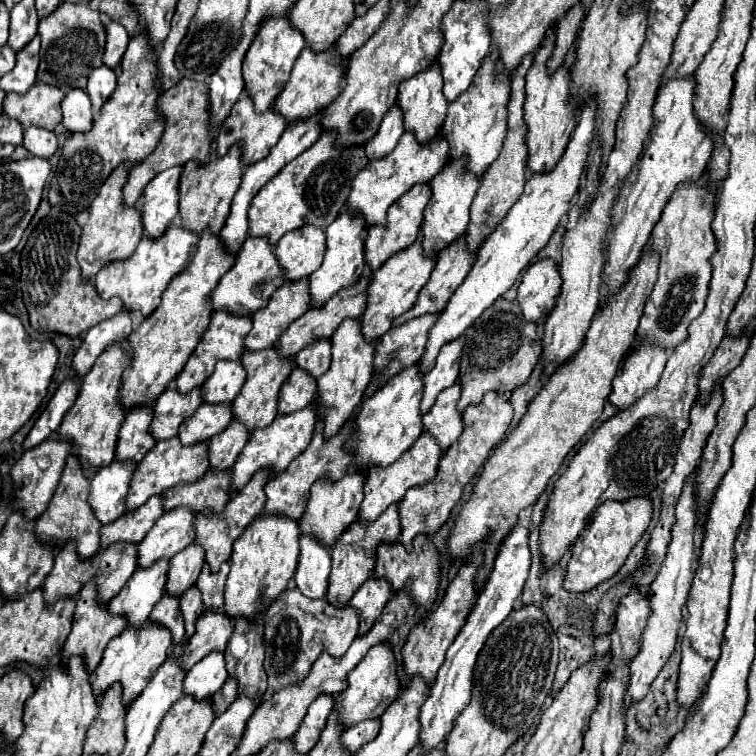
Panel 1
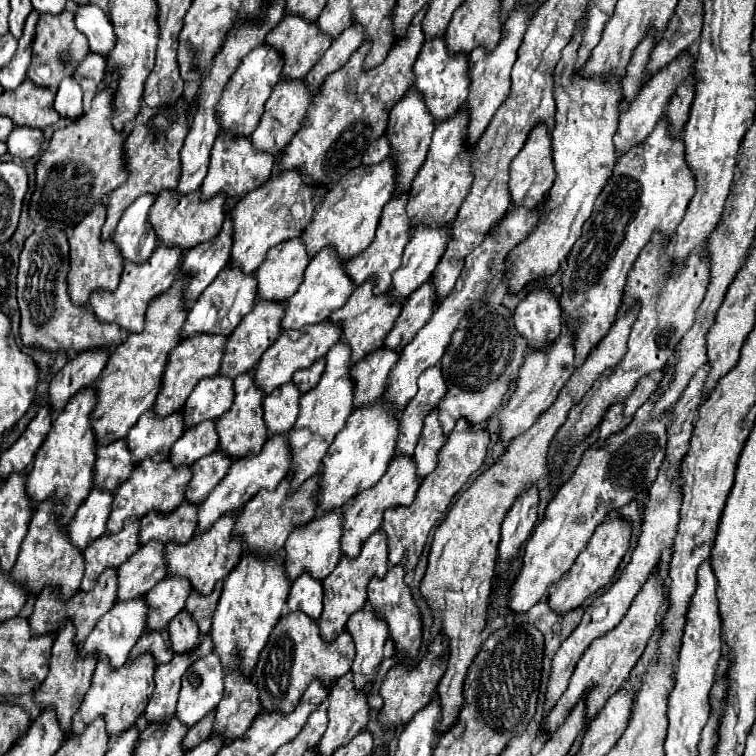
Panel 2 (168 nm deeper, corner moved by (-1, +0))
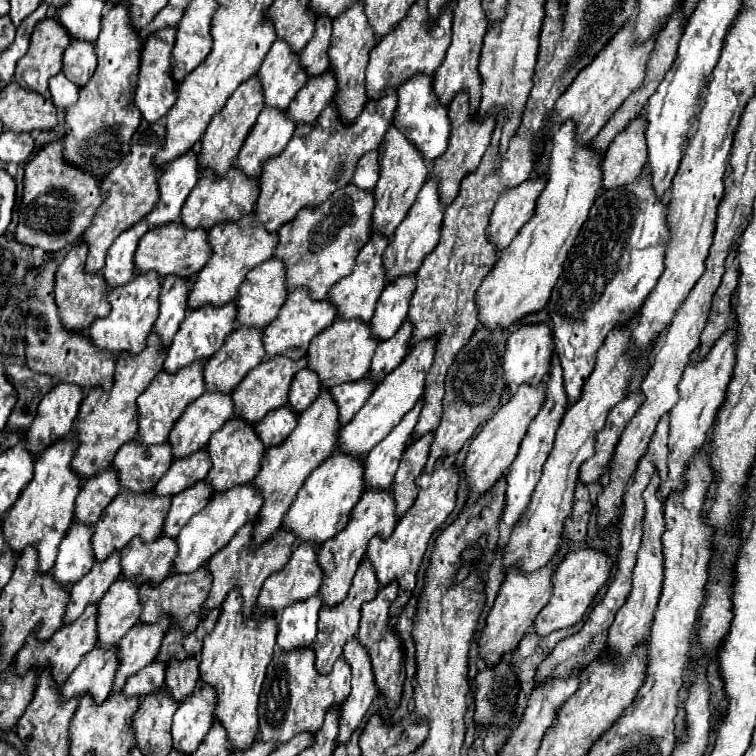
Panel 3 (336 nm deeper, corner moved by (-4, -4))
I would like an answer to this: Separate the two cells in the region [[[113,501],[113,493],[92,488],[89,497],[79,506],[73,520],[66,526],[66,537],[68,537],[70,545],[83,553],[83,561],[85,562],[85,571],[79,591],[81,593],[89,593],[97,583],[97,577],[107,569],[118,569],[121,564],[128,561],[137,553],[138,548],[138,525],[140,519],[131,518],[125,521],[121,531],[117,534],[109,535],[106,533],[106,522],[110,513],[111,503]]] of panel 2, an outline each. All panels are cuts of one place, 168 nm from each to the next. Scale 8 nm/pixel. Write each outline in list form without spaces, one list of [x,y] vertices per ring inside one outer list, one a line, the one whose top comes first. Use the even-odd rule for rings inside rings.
[[[92,488],[89,497],[79,506],[73,520],[66,526],[70,545],[84,553],[89,545],[106,533],[113,493]]]
[[[131,518],[125,521],[121,531],[109,535],[105,533],[97,538],[88,549],[84,550],[83,561],[85,571],[79,591],[89,593],[97,583],[97,577],[107,569],[118,569],[121,564],[128,561],[137,553],[138,525],[140,519]]]

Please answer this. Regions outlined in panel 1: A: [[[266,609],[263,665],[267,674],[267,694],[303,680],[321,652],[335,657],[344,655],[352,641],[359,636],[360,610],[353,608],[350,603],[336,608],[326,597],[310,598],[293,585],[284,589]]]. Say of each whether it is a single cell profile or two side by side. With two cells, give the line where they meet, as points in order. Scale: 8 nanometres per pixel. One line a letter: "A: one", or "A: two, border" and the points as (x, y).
A: one

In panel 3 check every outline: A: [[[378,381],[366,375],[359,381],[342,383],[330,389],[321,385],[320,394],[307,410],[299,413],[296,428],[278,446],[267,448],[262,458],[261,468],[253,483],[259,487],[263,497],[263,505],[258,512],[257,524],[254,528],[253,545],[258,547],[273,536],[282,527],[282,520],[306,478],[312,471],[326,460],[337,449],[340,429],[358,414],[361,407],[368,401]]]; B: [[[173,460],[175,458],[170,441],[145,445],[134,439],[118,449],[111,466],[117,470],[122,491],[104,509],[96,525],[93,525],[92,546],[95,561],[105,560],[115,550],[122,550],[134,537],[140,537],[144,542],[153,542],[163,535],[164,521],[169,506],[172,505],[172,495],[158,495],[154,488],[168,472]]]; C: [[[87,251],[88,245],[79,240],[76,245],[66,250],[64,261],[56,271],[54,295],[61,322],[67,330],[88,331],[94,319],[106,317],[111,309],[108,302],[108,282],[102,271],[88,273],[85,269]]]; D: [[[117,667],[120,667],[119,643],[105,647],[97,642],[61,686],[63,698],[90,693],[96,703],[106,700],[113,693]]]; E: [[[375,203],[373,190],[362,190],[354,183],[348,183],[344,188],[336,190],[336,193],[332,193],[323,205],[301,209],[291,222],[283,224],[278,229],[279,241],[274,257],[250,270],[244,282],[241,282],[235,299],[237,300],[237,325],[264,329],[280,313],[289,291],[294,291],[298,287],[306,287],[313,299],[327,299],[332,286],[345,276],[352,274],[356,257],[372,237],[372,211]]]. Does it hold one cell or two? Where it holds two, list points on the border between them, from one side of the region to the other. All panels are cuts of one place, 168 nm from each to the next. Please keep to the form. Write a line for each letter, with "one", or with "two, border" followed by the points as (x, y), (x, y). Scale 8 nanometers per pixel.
A: two, border (330, 389), (331, 396), (338, 408), (338, 419), (342, 425)
B: two, border (122, 489), (126, 488), (137, 492), (153, 489)
C: one
D: one
E: two, border (274, 257), (278, 257), (286, 267), (288, 291)

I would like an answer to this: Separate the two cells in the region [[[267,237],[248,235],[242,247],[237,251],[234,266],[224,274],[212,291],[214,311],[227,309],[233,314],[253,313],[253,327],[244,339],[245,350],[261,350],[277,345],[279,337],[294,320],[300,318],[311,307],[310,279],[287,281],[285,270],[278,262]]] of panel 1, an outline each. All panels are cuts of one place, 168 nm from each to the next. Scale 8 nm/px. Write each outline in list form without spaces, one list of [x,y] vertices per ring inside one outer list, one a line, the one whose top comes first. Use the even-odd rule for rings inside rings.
[[[248,235],[242,247],[237,251],[234,266],[224,274],[223,278],[212,291],[212,307],[214,311],[227,309],[233,314],[243,315],[256,313],[260,308],[265,308],[272,294],[286,284],[285,270],[278,262],[278,256],[273,251],[271,242],[267,237],[252,237]]]
[[[310,279],[286,281],[265,308],[253,313],[253,327],[244,339],[245,350],[261,350],[277,345],[279,337],[310,306]]]

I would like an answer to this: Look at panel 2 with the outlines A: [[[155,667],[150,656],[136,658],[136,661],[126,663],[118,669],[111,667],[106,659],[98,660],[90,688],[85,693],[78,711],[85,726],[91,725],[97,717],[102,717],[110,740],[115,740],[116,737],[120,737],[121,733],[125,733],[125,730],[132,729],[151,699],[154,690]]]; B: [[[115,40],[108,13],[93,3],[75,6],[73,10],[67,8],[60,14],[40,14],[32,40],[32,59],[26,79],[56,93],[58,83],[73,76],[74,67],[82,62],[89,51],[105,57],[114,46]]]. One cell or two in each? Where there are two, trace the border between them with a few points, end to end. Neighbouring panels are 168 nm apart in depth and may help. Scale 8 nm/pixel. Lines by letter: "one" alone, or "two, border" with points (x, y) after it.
A: one
B: two, border (73, 10), (74, 25), (84, 35), (90, 50)

